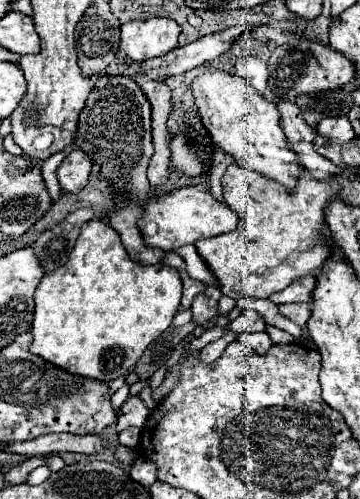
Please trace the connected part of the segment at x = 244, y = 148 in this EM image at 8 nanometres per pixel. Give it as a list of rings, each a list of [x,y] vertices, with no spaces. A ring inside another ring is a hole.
[[[204,72],[194,78],[192,94],[196,98],[196,106],[200,110],[202,122],[208,128],[212,142],[230,154],[238,166],[248,172],[258,172],[274,182],[286,186],[286,190],[294,190],[300,178],[300,162],[298,156],[288,146],[284,130],[280,128],[278,108],[256,94],[240,76],[232,76],[226,72]]]

